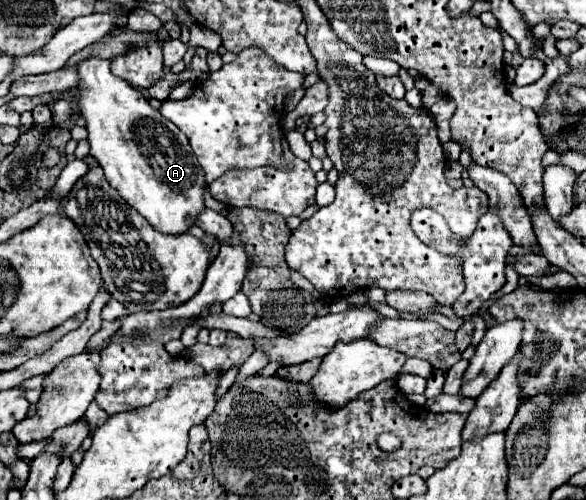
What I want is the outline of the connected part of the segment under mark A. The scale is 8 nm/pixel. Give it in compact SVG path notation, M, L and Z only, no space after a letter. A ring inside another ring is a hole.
M90 58L80 64L78 74L80 74L78 108L88 122L86 128L88 128L90 154L102 166L106 180L120 192L120 196L130 206L134 206L148 220L148 224L154 230L160 230L162 234L186 234L196 224L196 218L204 210L206 180L204 170L200 168L184 132L180 132L156 108L152 108L140 90L116 78L110 72L108 60Z

